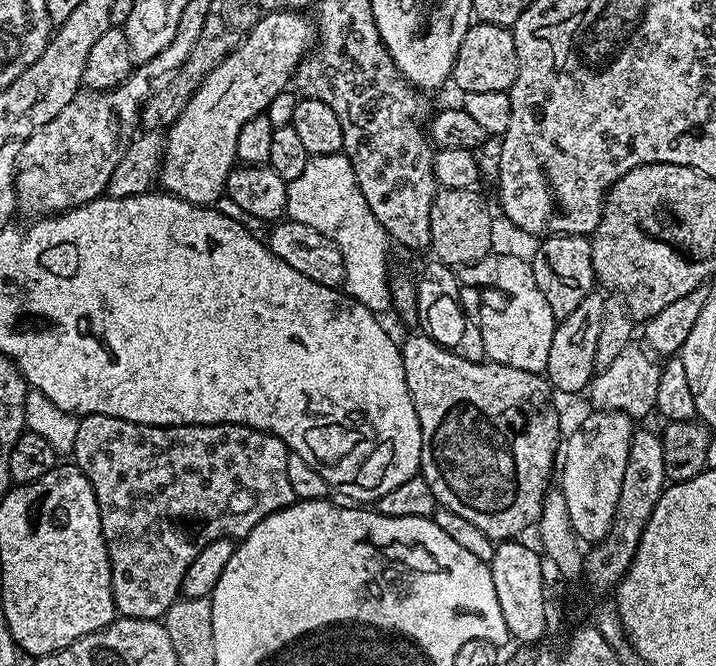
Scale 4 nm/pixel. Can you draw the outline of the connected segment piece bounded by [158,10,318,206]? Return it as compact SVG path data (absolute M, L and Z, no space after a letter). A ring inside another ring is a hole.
M268 10L261 15L257 20L256 25L253 26L246 39L243 40L238 47L231 52L222 62L218 62L218 66L214 66L214 70L210 70L210 74L206 74L206 78L202 82L202 86L198 86L198 90L194 90L194 94L190 98L190 102L186 102L186 110L182 110L179 118L173 122L171 128L167 129L166 139L164 141L164 160L160 163L160 174L158 177L158 184L161 189L169 196L176 196L179 200L185 200L191 204L198 204L201 206L212 206L217 202L219 196L225 195L228 186L228 176L232 173L234 165L237 163L236 147L238 146L238 134L242 130L242 126L246 126L246 122L250 122L250 118L264 114L270 106L270 102L277 97L278 93L287 89L293 83L296 70L299 64L304 61L305 56L312 51L316 46L318 33L315 23L311 19L308 20L303 11L300 10Z

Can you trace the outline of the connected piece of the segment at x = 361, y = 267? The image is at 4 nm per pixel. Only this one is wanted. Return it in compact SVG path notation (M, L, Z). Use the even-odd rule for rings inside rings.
M343 151L321 156L309 156L306 170L298 178L287 181L287 215L318 230L338 250L344 259L343 291L372 312L384 314L392 308L392 286L388 276L388 244L390 237L383 226L370 214L366 198L354 178L354 166Z

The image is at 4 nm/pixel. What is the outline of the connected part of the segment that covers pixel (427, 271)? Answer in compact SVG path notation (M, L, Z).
M431 262L424 268L420 280L415 281L416 310L415 319L420 319L423 331L434 343L440 344L448 352L458 354L467 360L484 360L484 347L479 323L468 321L464 308L460 305L462 284L457 273L447 264Z

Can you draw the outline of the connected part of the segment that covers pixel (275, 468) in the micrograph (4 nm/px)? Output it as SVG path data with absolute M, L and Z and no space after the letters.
M94 414L80 420L78 438L74 438L74 446L70 453L80 473L88 479L94 490L94 498L98 502L98 514L102 518L102 534L108 547L108 561L112 571L112 593L116 603L116 611L121 617L129 620L160 620L165 610L180 596L182 574L198 558L201 550L206 550L210 542L215 540L231 540L239 542L262 518L296 503L296 495L290 486L290 478L286 474L286 462L289 451L285 444L271 432L259 432L257 428L247 428L245 424L139 424L122 418L114 418L106 414Z

